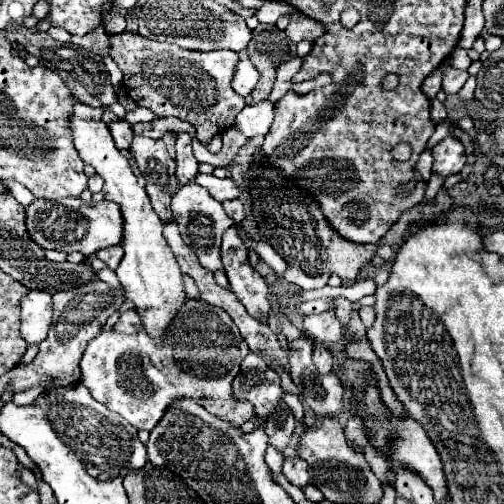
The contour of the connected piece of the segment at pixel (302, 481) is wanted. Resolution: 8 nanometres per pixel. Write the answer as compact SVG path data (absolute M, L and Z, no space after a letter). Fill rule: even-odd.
M285 458L285 464L283 464L283 470L281 470L281 472L285 474L285 478L287 478L291 484L295 484L295 486L299 486L299 488L303 488L303 486L309 484L307 464L305 464L303 460Z

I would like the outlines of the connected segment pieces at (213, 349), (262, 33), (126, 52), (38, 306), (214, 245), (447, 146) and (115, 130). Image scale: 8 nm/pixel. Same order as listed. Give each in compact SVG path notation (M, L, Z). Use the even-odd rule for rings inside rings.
M187 298L159 344L147 336L139 314L129 308L121 312L111 330L97 334L87 344L81 358L81 384L89 388L95 400L127 418L137 430L151 432L169 404L179 398L193 398L221 420L241 426L253 418L253 408L233 396L231 382L249 352L227 312L211 308L203 300Z
M259 24L253 30L247 54L257 72L261 74L257 86L251 92L251 100L263 102L273 88L277 66L295 58L295 42L291 42L285 32L277 30L275 24Z
M133 30L113 34L109 38L109 42L111 42L109 56L123 72L125 94L131 96L137 102L137 106L149 108L155 116L175 116L175 118L181 118L181 120L193 124L197 130L197 140L201 144L209 144L215 134L221 134L223 130L231 128L235 122L235 116L245 106L245 100L237 92L233 92L233 88L231 88L231 78L233 78L235 66L239 62L237 52L233 52L233 50L225 50L225 48L209 50L209 52L183 50L177 44L147 40Z
M29 290L21 302L21 336L27 344L39 344L51 326L51 294L43 290Z
M189 182L181 186L171 200L171 210L175 216L175 222L179 226L179 232L189 248L193 248L195 256L203 264L203 268L209 268L209 272L223 270L221 262L221 230L227 230L233 226L233 220L223 212L221 202L217 202L203 186L197 186L195 182Z
M447 136L445 140L441 140L431 150L431 154L433 154L433 170L431 172L441 178L447 178L451 174L459 174L467 162L463 144L453 136Z
M117 120L117 122L111 122L109 124L109 132L115 140L115 146L119 150L127 150L131 146L131 140L133 140L133 130L131 126L125 122L125 120Z

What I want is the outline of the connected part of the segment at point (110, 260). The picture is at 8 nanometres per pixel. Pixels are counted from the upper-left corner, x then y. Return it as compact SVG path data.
M111 246L111 248L107 248L107 250L99 250L95 256L97 256L99 260L103 260L111 270L115 270L115 268L119 266L119 262L121 262L123 248L121 248L121 246Z

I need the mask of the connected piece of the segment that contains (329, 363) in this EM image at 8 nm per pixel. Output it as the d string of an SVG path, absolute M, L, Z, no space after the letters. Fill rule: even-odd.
M315 346L313 348L313 362L315 362L315 366L317 366L317 370L321 374L329 374L333 370L333 366L335 366L335 358L333 358L331 348Z

